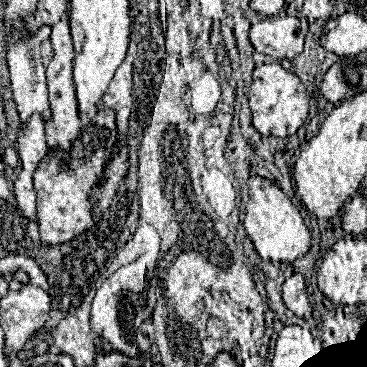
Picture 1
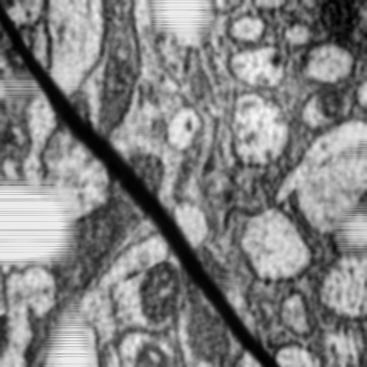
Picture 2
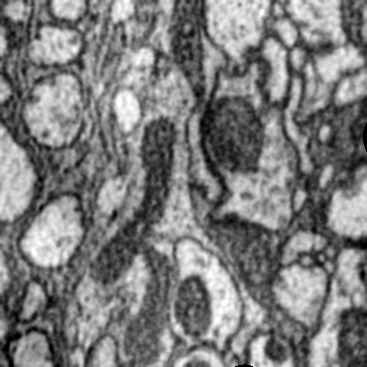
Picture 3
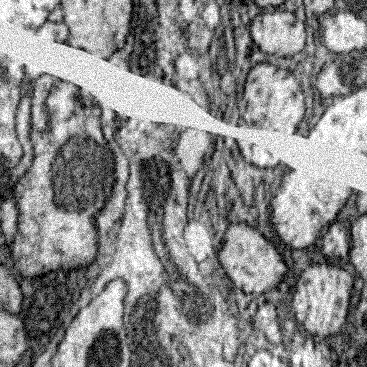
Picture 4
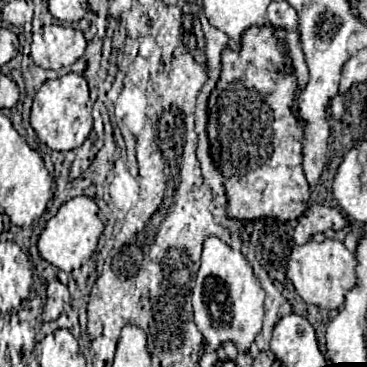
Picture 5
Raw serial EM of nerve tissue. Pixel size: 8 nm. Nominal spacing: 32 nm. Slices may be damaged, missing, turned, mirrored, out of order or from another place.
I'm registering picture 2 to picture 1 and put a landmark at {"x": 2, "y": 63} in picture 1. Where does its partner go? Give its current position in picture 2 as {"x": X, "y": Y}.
{"x": 5, "y": 44}

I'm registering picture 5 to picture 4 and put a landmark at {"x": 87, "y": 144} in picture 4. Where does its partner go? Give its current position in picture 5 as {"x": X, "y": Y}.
{"x": 235, "y": 91}

